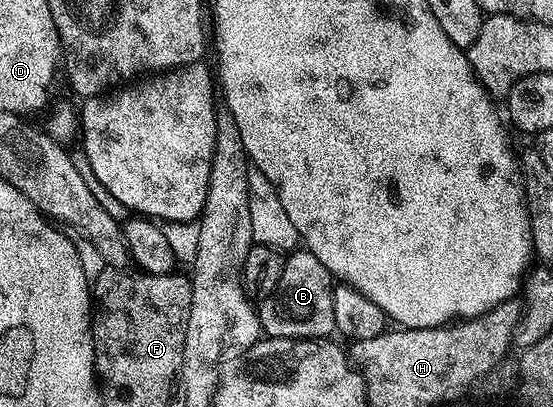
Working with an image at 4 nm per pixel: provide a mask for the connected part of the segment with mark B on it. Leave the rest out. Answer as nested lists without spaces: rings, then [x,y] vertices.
[[[298,249],[286,258],[279,285],[259,303],[261,330],[271,339],[325,339],[336,332],[333,275],[309,251]]]

